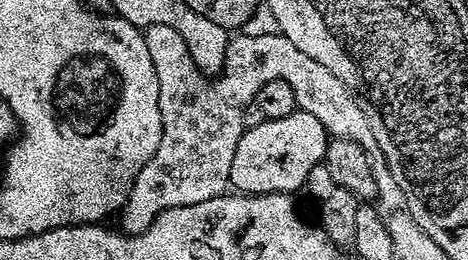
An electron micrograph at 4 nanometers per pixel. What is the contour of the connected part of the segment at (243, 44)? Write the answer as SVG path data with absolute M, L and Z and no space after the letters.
M153 23L144 30L144 34L157 76L155 108L161 112L161 138L149 162L138 171L133 186L128 186L125 203L119 210L120 228L126 234L147 231L164 209L220 197L230 188L231 163L243 132L241 109L254 101L259 87L263 87L263 83L271 83L271 79L291 83L298 110L315 115L330 138L352 139L369 153L378 150L373 128L369 126L367 115L361 110L353 92L339 83L339 79L335 79L323 63L315 63L311 55L303 55L291 39L280 33L234 36L227 50L227 69L233 72L230 81L210 79L199 72L175 27Z

